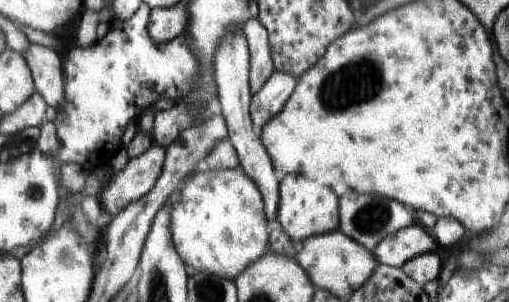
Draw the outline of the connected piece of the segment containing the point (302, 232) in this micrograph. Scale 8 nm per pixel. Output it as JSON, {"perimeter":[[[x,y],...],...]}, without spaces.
{"perimeter":[[[290,174],[279,183],[279,202],[276,220],[292,241],[304,241],[310,236],[330,233],[338,227],[338,204],[333,189],[320,181]]]}

